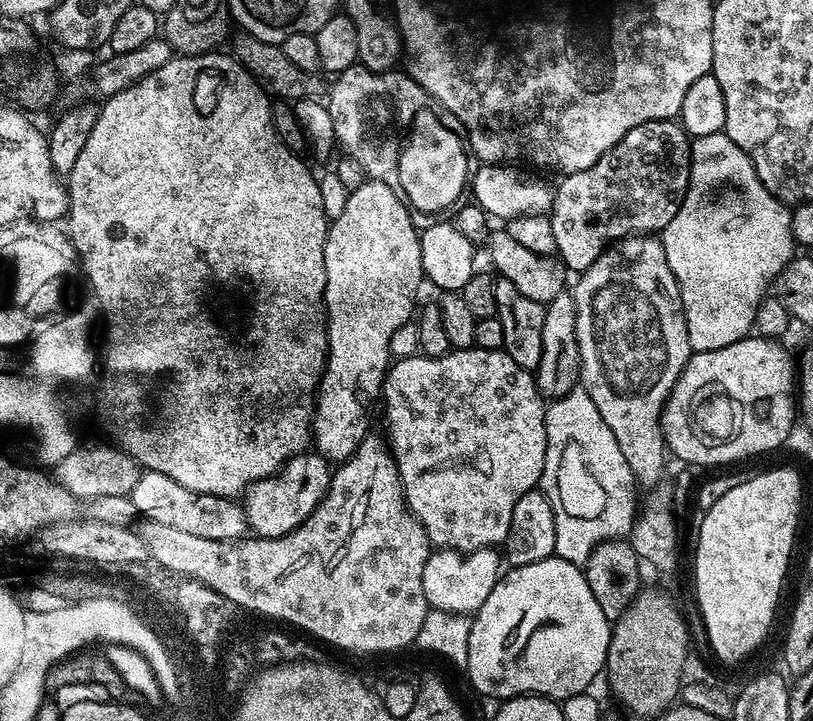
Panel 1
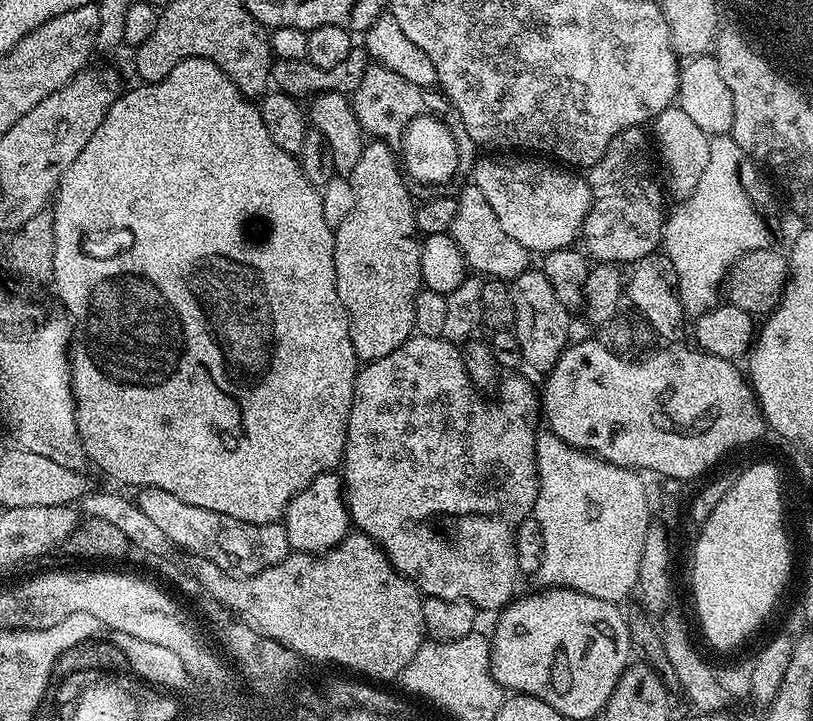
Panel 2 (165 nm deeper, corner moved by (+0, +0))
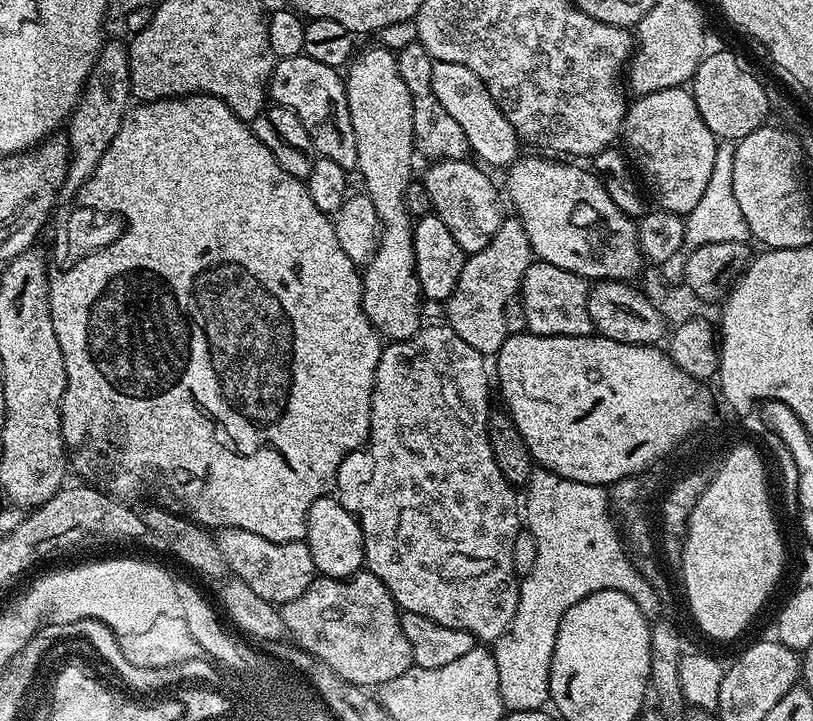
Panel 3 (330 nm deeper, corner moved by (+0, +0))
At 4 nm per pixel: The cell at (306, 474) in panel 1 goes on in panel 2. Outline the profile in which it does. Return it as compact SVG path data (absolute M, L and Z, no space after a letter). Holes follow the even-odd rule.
M335 471L323 472L314 478L288 503L282 523L292 552L323 554L344 541L350 531L345 485Z

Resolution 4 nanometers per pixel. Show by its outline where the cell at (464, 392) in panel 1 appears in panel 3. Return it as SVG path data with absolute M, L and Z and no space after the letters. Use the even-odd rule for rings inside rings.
M432 322L428 325L421 327L420 331L415 332L410 339L389 343L387 347L381 351L378 370L376 371L376 377L374 378L372 409L370 410L370 430L368 431L370 437L370 449L372 448L372 474L370 476L370 483L364 485L360 490L360 505L358 505L357 508L354 508L354 515L356 519L360 521L360 529L364 535L364 562L367 571L372 572L383 582L386 586L386 590L394 597L394 599L396 599L397 608L406 612L413 612L414 614L422 614L422 618L430 618L434 622L438 622L442 626L450 626L454 630L466 630L476 639L477 642L495 642L498 637L503 636L504 633L507 632L509 626L512 625L514 614L518 610L518 594L520 593L520 586L516 571L512 569L512 551L514 550L514 538L522 531L522 508L518 503L518 500L516 504L517 489L513 487L513 485L508 484L506 478L502 478L502 474L498 470L498 462L490 450L487 427L482 426L482 416L480 420L480 362L482 362L482 355L478 350L474 350L469 343L464 342L447 323Z

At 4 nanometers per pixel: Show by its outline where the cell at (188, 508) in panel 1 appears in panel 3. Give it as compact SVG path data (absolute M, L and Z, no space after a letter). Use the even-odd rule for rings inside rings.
M235 526L221 527L219 532L220 537L217 535L214 543L216 549L224 555L231 575L246 582L246 586L250 586L258 598L266 598L266 602L282 606L306 594L318 575L314 558L310 558L310 550L304 540L275 544L270 542L270 538L258 538L258 534L238 530Z

